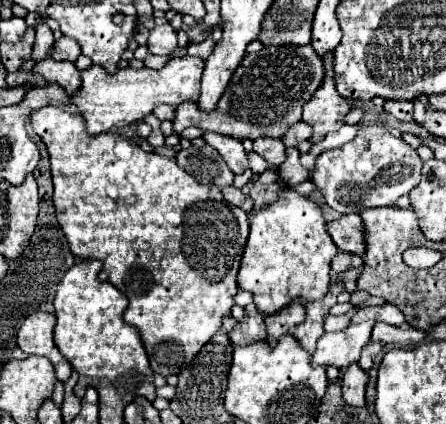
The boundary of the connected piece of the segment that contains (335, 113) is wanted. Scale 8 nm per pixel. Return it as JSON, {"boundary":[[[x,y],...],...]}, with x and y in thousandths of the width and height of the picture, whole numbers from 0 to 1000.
{"boundary":[[[735,125],[726,134],[731,186],[726,186],[717,215],[709,215],[704,233],[682,248],[682,276],[677,281],[700,295],[700,318],[691,328],[695,337],[713,337],[735,314],[758,309],[767,300],[767,290],[771,290],[776,267],[785,262],[780,233],[758,224],[758,215],[749,205],[744,149],[749,149],[749,134],[744,134],[744,125]]]}

